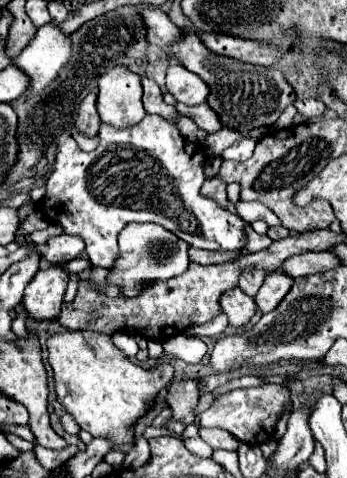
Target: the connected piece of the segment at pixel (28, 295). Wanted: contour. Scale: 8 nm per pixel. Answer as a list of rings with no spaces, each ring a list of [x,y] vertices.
[[[42,265],[24,293],[24,307],[34,319],[52,319],[60,313],[68,271],[60,265]]]

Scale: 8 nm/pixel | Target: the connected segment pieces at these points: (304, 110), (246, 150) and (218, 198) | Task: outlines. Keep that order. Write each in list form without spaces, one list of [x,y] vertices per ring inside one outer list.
[[[304,99],[304,101],[296,101],[294,107],[298,109],[298,113],[306,119],[310,117],[318,117],[326,111],[326,105],[322,101],[316,101],[316,99]]]
[[[240,139],[236,143],[232,143],[228,149],[224,149],[224,153],[220,155],[222,159],[234,159],[234,161],[246,161],[252,157],[254,153],[254,141],[252,139]]]
[[[218,175],[207,179],[201,188],[201,193],[215,200],[221,207],[227,209],[233,214],[236,214],[235,205],[228,200],[226,192],[227,184],[218,177]]]

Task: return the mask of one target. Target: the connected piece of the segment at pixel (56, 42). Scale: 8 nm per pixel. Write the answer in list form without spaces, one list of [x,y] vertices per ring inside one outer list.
[[[50,1],[48,9],[52,15],[52,23],[40,27],[34,41],[30,41],[30,45],[12,61],[16,67],[24,69],[32,77],[32,95],[42,93],[44,87],[52,79],[56,79],[56,73],[60,71],[64,61],[68,61],[72,49],[70,37],[66,37],[58,29],[58,23],[68,17],[68,9],[58,1]]]

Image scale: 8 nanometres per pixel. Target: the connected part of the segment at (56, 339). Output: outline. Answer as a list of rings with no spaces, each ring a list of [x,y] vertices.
[[[64,331],[48,339],[48,351],[58,401],[84,431],[110,439],[116,445],[134,443],[136,423],[146,417],[152,399],[174,379],[174,367],[170,363],[144,369],[130,361],[138,353],[132,333],[116,331],[110,337],[96,331]]]

